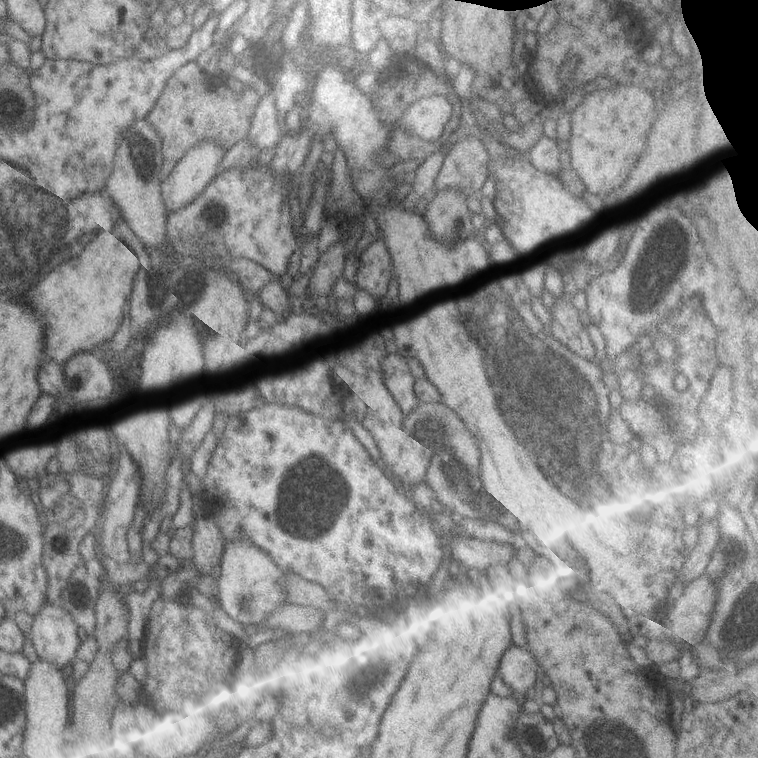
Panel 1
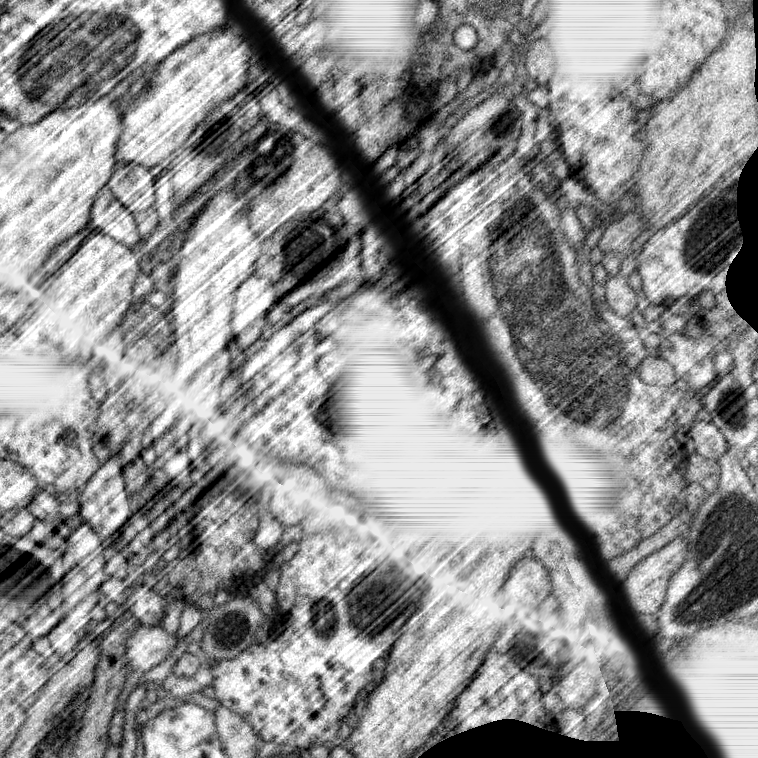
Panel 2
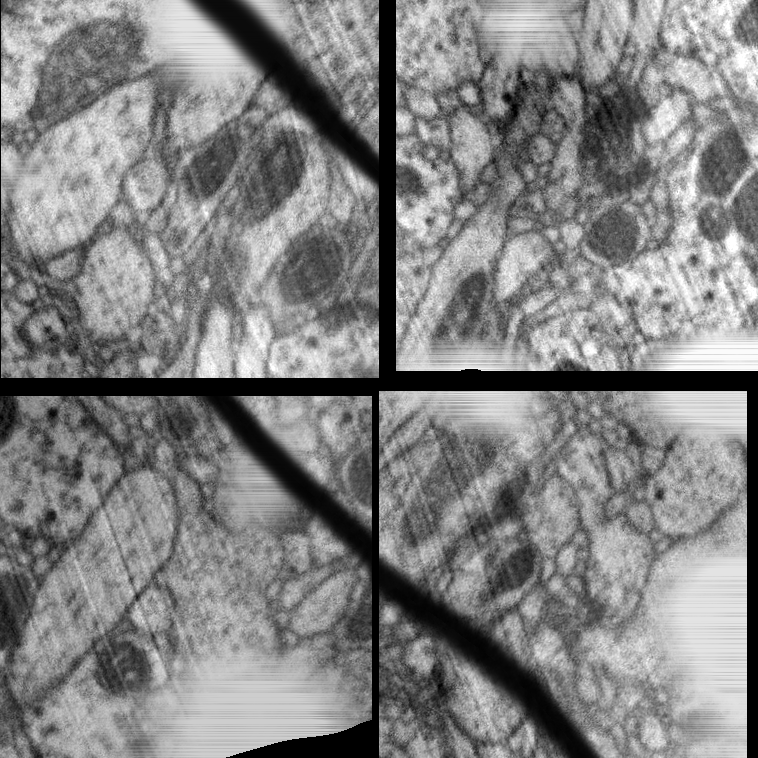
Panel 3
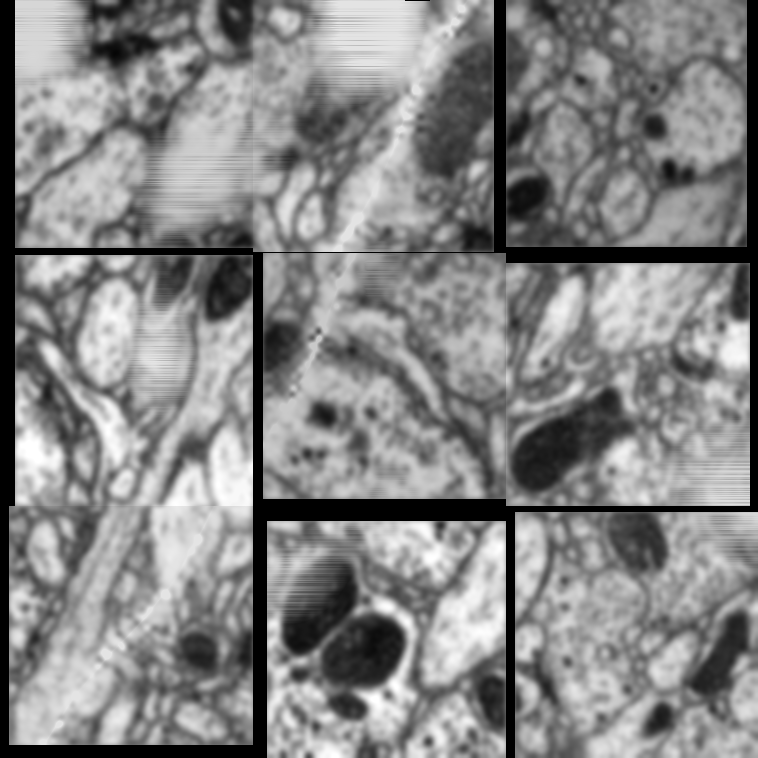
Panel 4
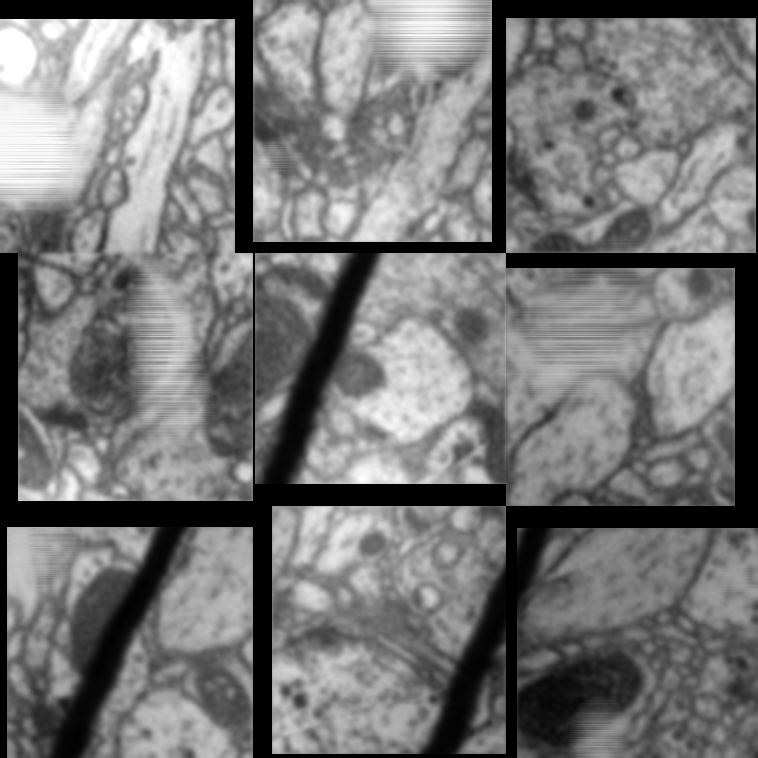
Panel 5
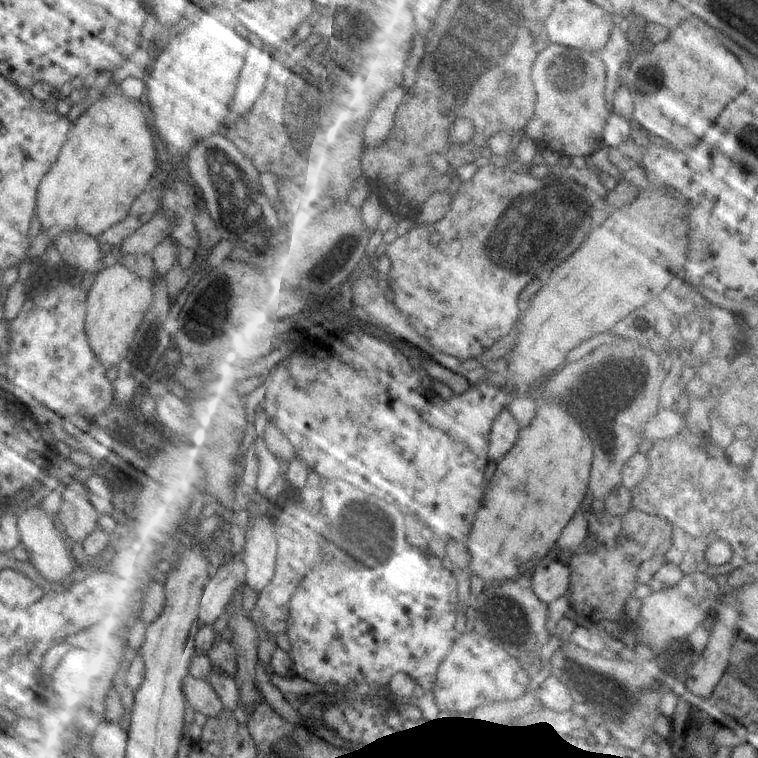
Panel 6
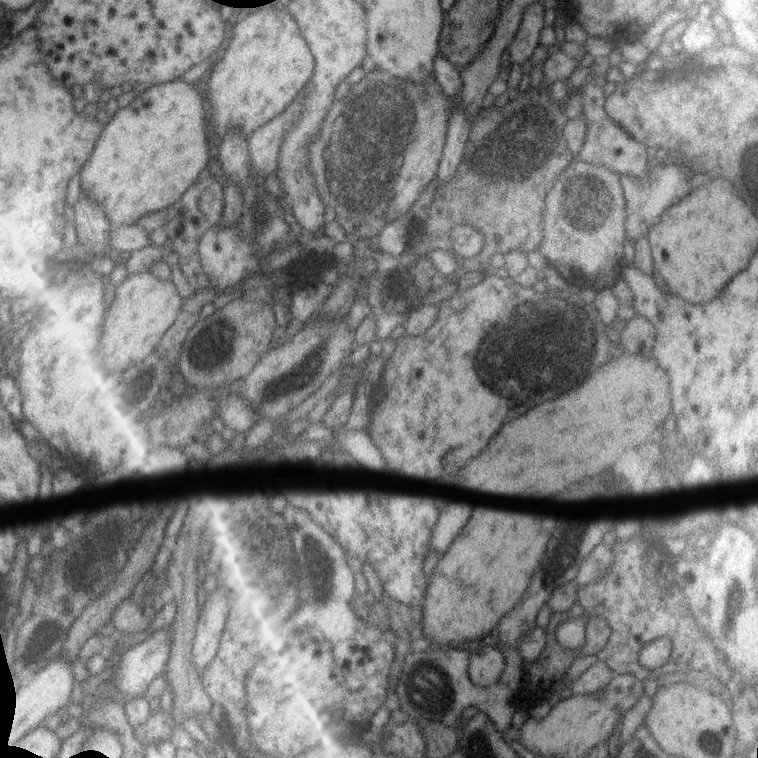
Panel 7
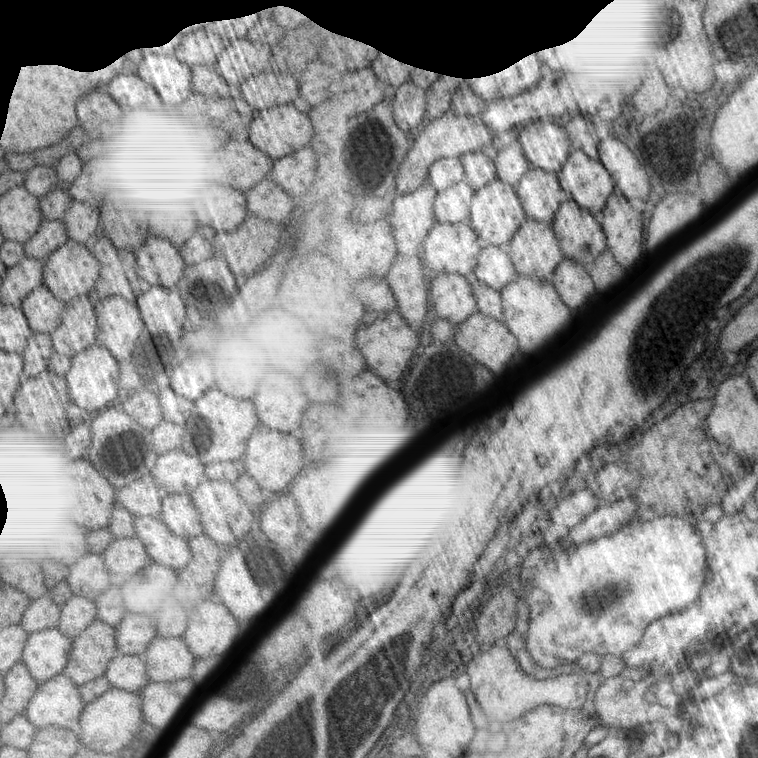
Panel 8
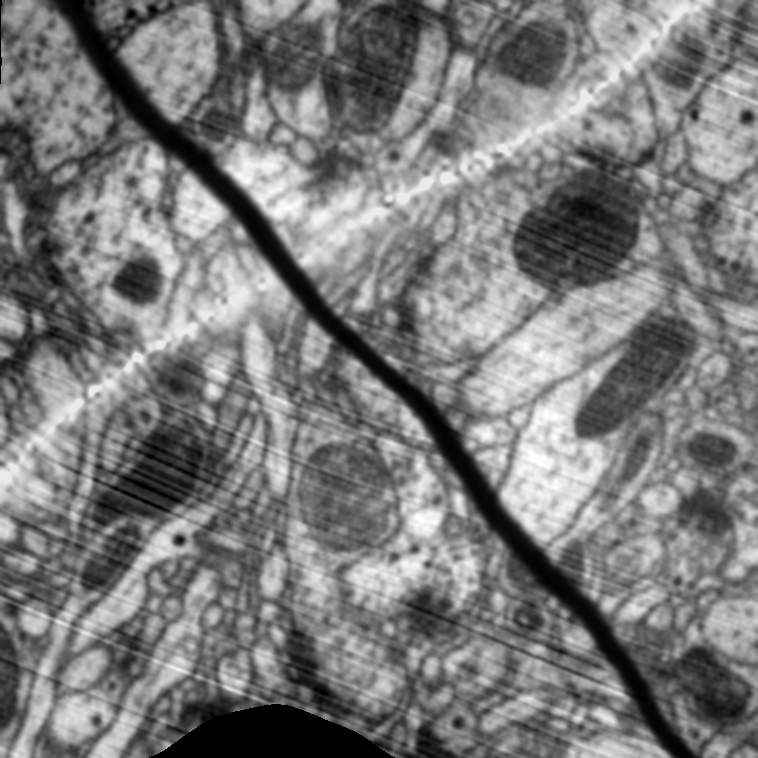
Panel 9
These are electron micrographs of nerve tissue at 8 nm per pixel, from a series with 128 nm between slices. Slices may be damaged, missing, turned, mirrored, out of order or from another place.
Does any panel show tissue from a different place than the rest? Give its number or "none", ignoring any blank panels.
8

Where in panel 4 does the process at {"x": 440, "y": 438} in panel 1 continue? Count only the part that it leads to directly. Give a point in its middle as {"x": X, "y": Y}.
{"x": 467, "y": 414}

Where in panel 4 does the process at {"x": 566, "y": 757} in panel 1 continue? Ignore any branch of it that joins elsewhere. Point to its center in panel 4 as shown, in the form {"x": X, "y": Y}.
{"x": 532, "y": 735}

